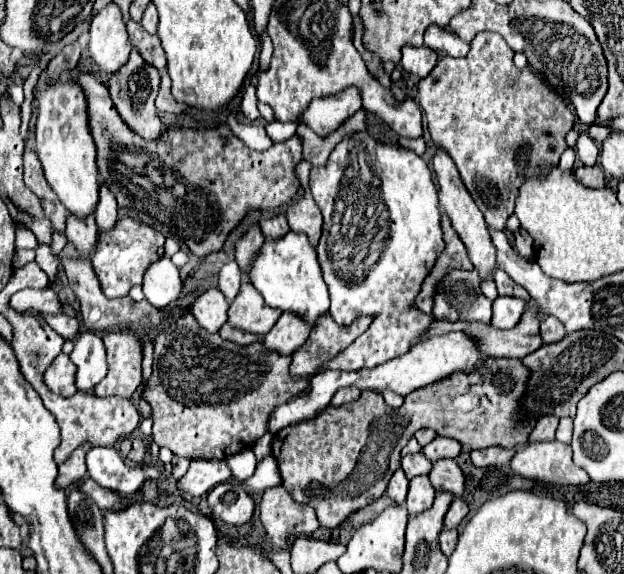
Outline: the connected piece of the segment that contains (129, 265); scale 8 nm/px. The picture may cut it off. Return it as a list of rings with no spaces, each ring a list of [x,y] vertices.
[[[120,218],[116,222],[116,228],[112,232],[98,234],[96,252],[92,254],[90,262],[94,266],[94,272],[102,284],[102,292],[108,298],[122,298],[130,292],[132,286],[142,284],[144,270],[164,254],[164,236],[150,228],[148,224],[136,222],[132,218]]]

